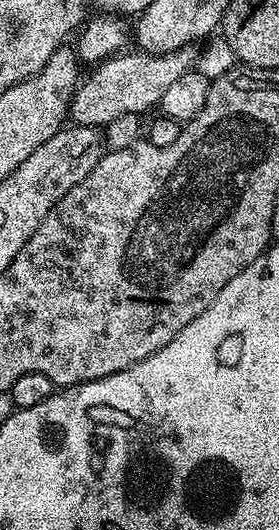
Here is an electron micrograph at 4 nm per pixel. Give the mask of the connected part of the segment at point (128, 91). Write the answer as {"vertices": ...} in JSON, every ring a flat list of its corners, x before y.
{"vertices":[[191,46,171,51,165,55,149,55,147,53,121,53,104,60,95,68,92,76,85,78,77,86,72,97,70,119,73,124,82,127,107,128,110,121,122,117,126,113,143,116,144,111,159,104,162,93,173,81,178,81,182,73,193,70,197,62,197,52]]}

